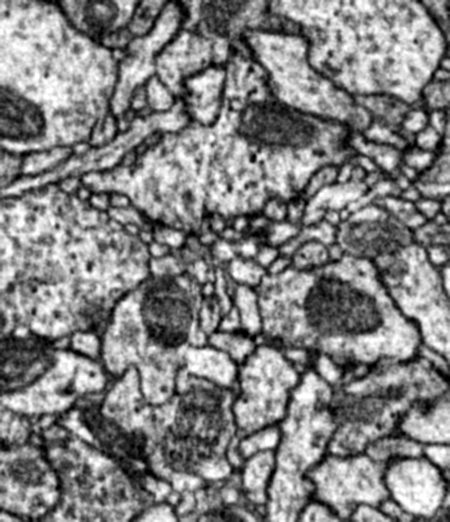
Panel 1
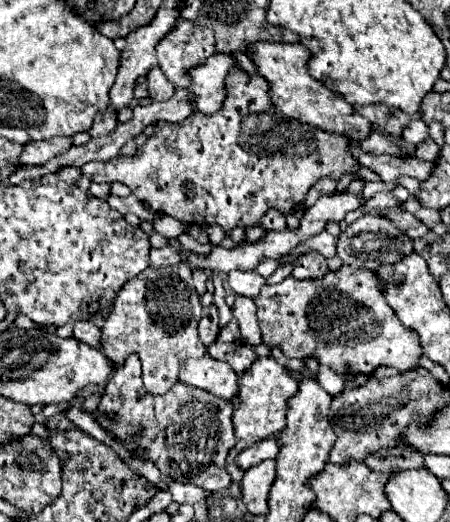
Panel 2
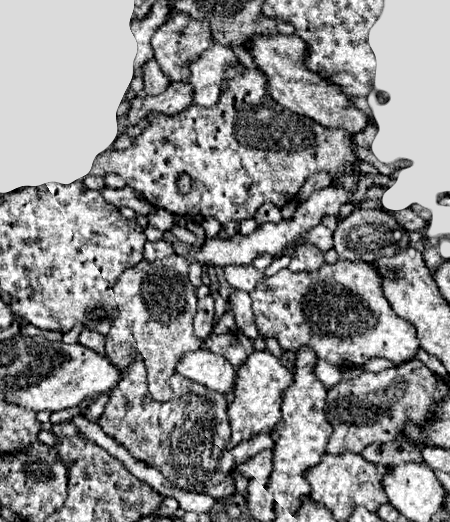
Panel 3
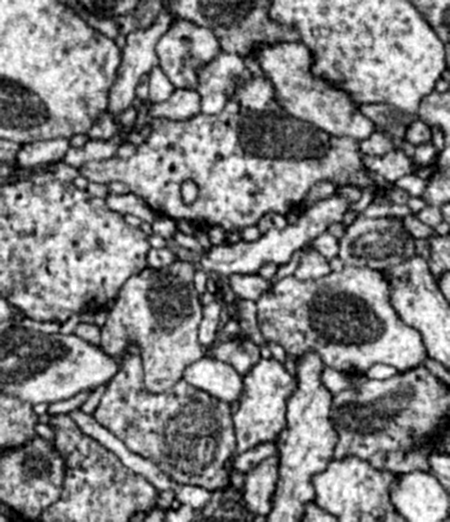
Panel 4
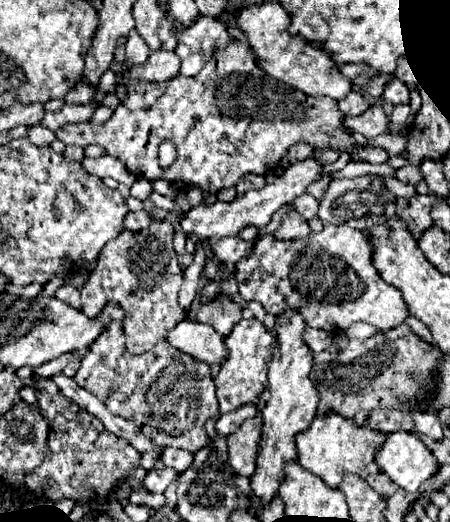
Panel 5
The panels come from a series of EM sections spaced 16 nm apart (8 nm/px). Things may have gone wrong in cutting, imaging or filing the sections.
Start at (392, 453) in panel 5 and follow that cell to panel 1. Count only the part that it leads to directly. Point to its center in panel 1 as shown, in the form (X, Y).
(418, 487)

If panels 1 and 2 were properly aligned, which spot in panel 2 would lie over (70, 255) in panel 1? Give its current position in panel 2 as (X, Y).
(71, 245)

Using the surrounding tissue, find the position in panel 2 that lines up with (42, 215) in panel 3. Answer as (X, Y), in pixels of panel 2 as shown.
(37, 208)

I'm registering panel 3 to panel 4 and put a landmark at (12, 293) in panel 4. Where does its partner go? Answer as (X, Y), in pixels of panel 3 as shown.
(17, 300)

